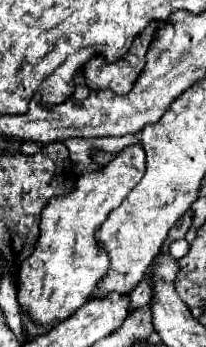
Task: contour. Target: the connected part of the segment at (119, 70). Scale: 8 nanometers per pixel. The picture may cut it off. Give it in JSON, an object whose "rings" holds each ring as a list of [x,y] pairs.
{"rings":[[[150,23],[150,27],[146,27],[146,31],[142,31],[134,39],[128,55],[114,63],[108,63],[104,55],[92,57],[84,65],[86,85],[90,89],[110,89],[120,95],[130,91],[130,87],[134,85],[134,81],[138,79],[138,75],[146,65],[146,51],[150,47],[150,39],[154,37],[156,29],[158,29],[158,23]]]}

